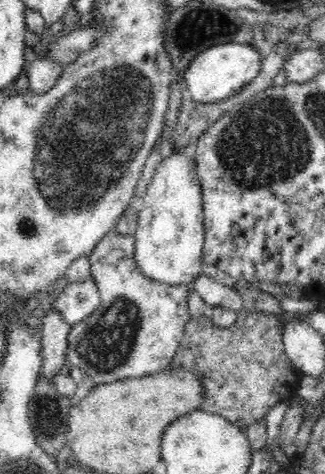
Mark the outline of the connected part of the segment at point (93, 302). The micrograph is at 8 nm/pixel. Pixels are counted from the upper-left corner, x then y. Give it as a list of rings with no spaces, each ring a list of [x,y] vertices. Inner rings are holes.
[[[90,276],[81,283],[68,284],[56,298],[53,308],[72,327],[86,320],[100,305],[100,292]]]

